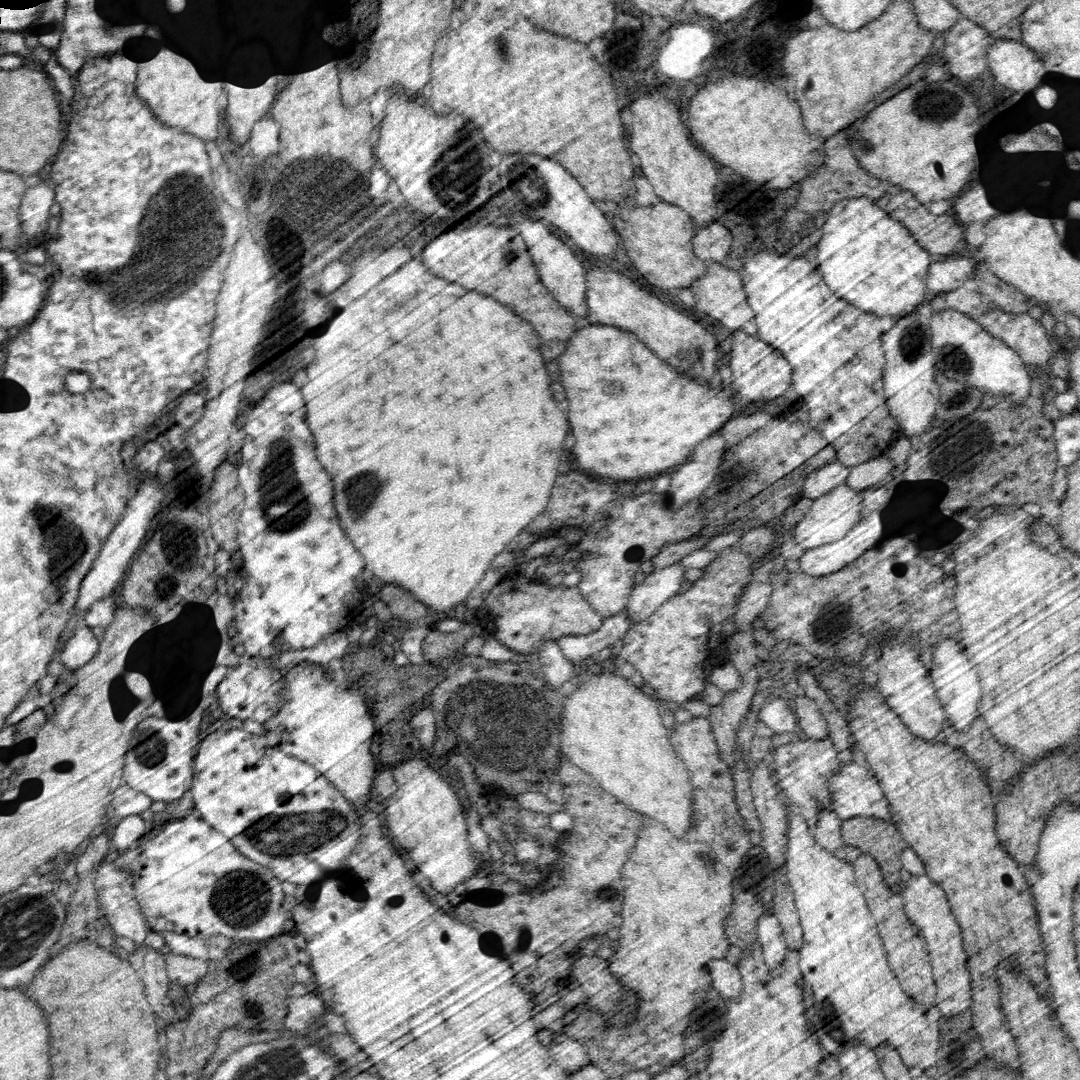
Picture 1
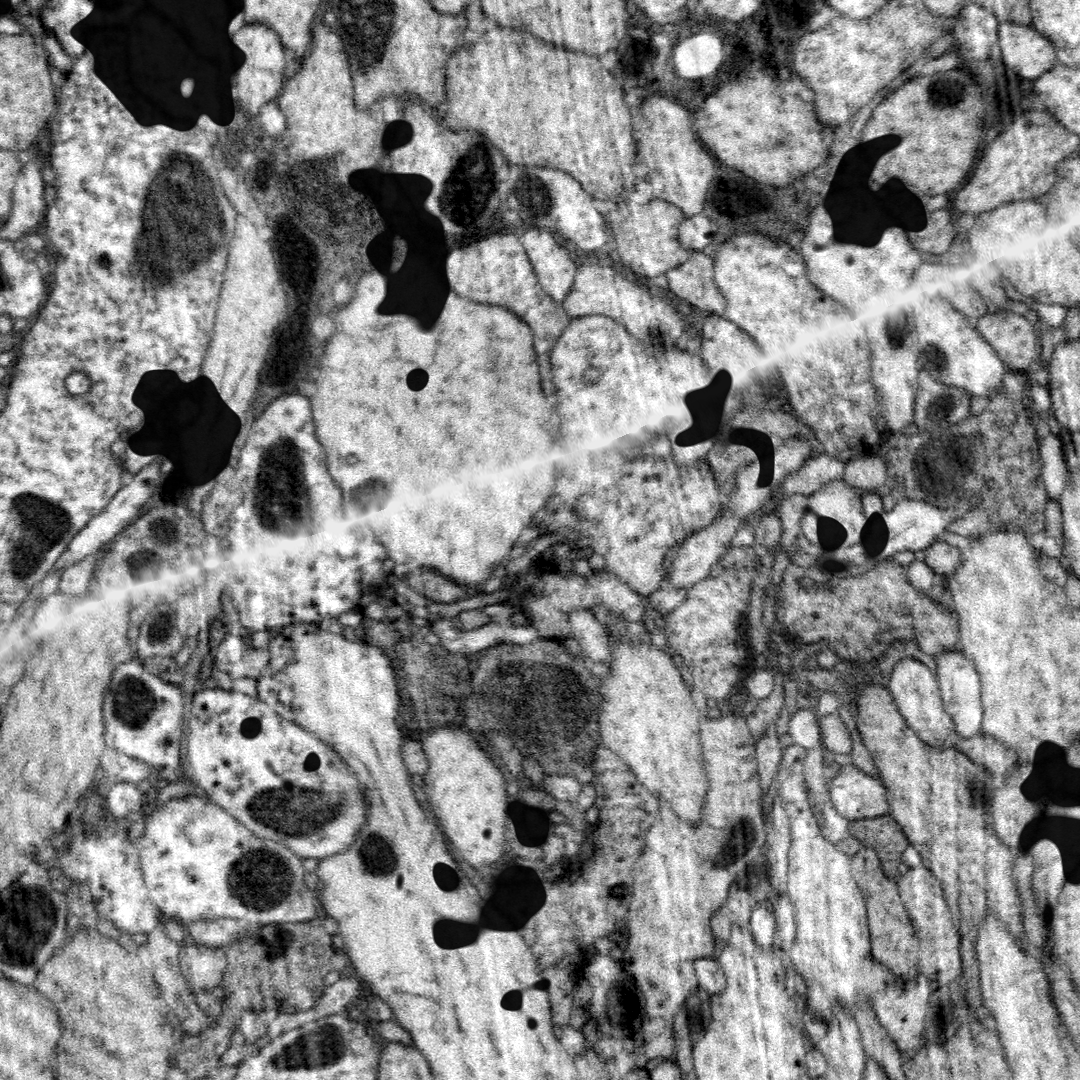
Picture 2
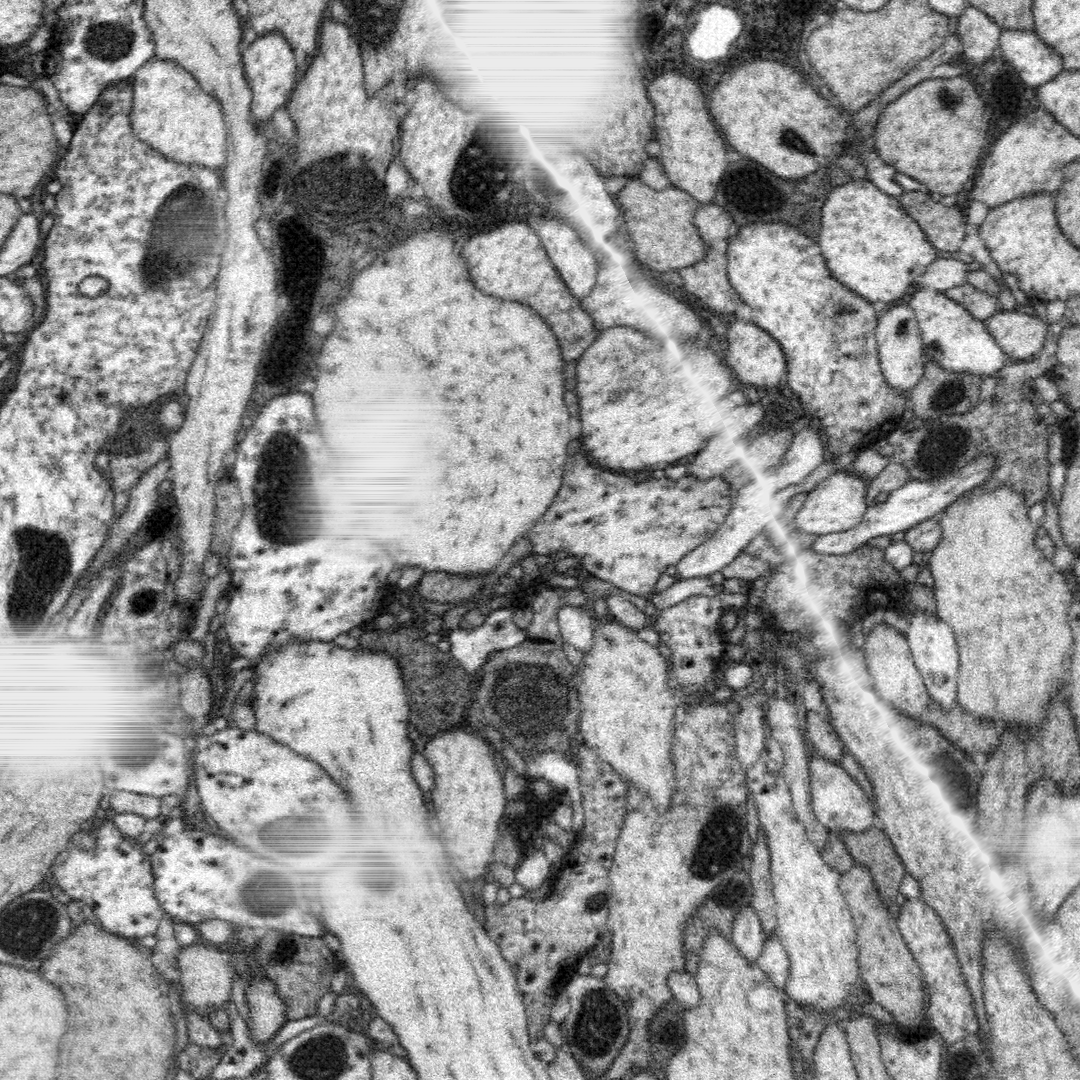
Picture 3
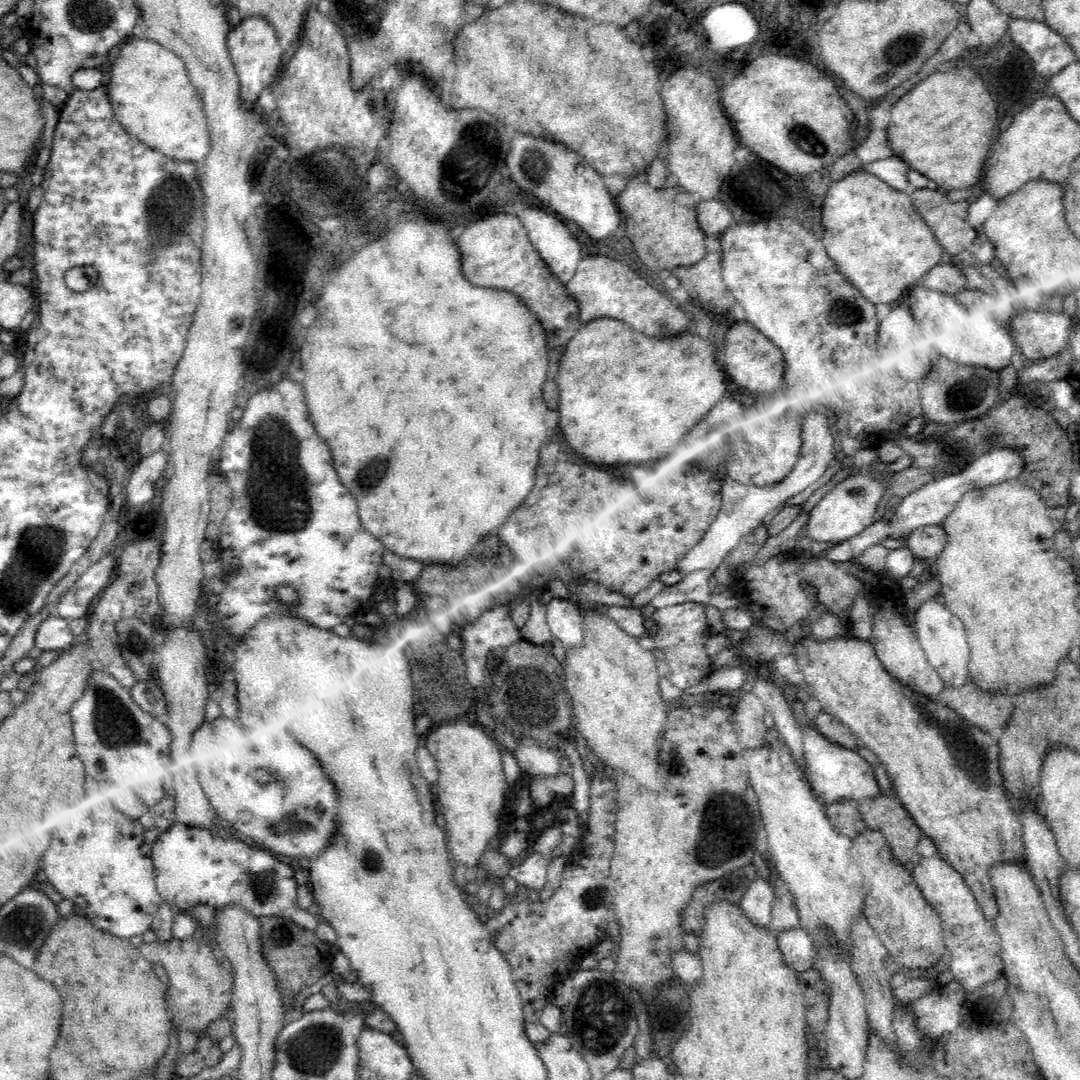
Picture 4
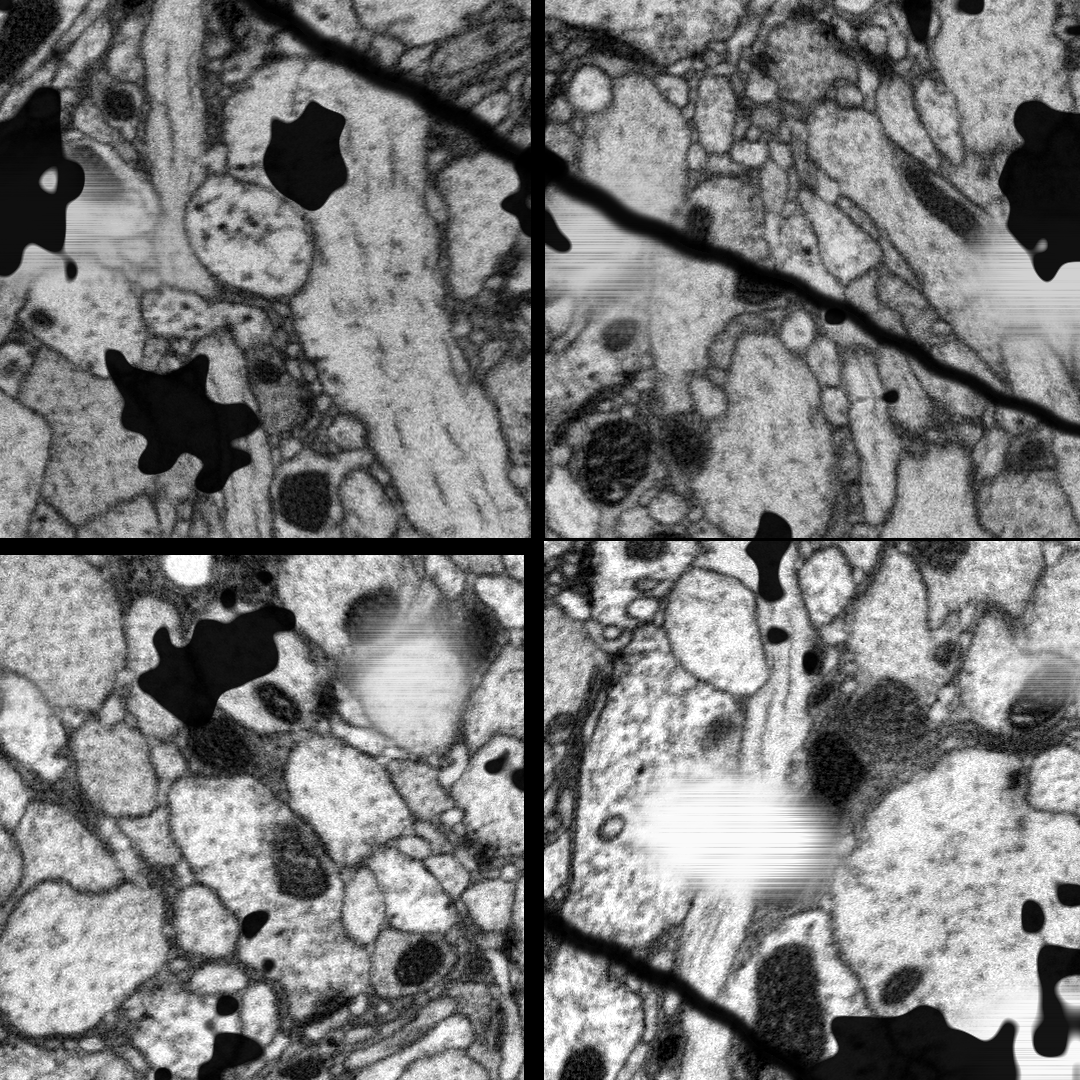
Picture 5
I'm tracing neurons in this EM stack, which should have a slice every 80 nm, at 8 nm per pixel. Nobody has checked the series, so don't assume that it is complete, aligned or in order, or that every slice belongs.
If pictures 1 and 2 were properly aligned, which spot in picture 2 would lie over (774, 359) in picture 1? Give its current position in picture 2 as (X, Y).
(741, 348)

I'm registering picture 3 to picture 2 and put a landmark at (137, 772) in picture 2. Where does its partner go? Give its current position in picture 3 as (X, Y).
(142, 807)

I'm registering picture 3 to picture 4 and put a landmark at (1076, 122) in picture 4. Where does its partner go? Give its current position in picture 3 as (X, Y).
(1069, 126)

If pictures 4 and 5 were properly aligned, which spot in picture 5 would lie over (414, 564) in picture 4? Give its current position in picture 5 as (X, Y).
(410, 56)

